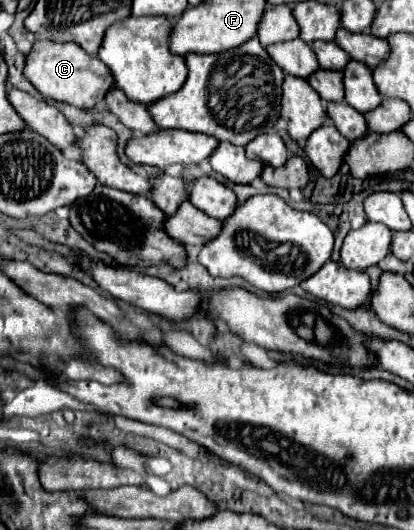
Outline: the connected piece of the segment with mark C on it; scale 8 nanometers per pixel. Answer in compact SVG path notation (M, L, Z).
M36 41L32 45L32 51L26 55L24 77L42 93L42 97L64 101L80 109L92 109L100 99L104 99L106 91L114 85L108 67L98 57L88 55L76 43Z

